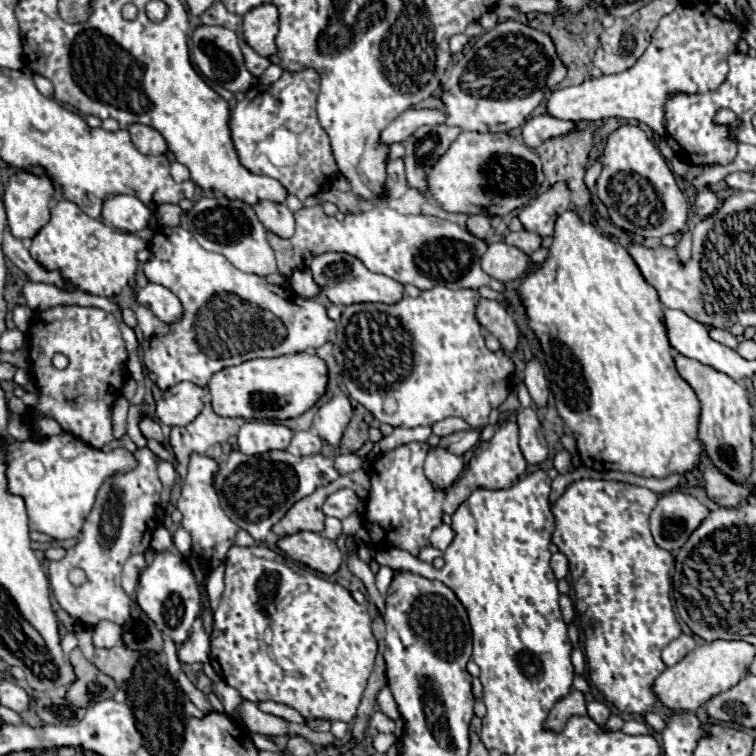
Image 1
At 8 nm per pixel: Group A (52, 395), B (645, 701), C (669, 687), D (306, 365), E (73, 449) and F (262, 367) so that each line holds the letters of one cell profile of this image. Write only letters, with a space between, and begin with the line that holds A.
A
B
C
D F
E

